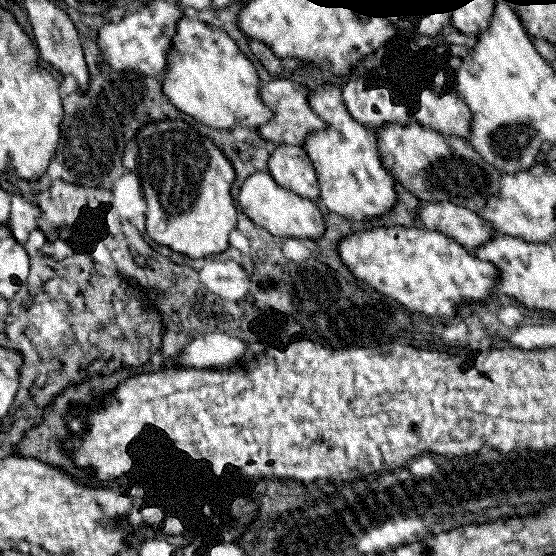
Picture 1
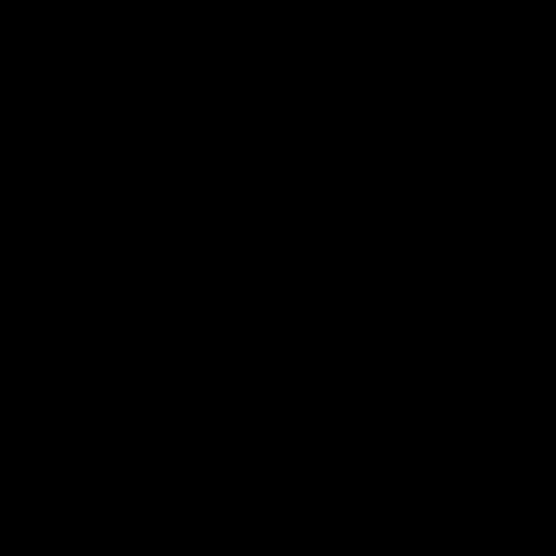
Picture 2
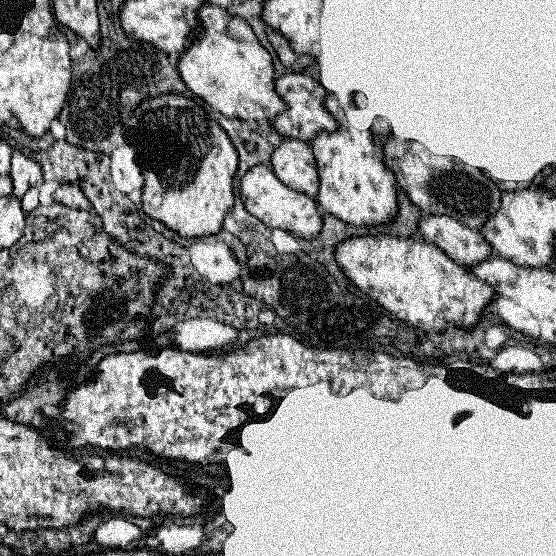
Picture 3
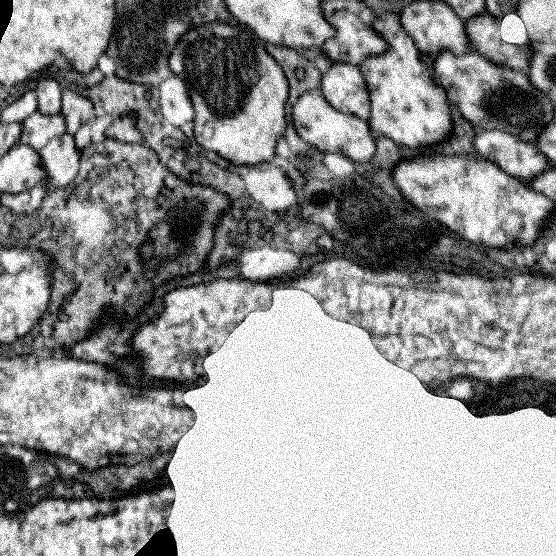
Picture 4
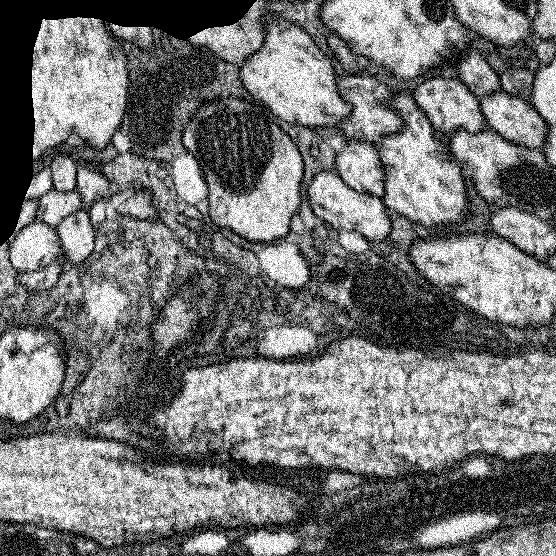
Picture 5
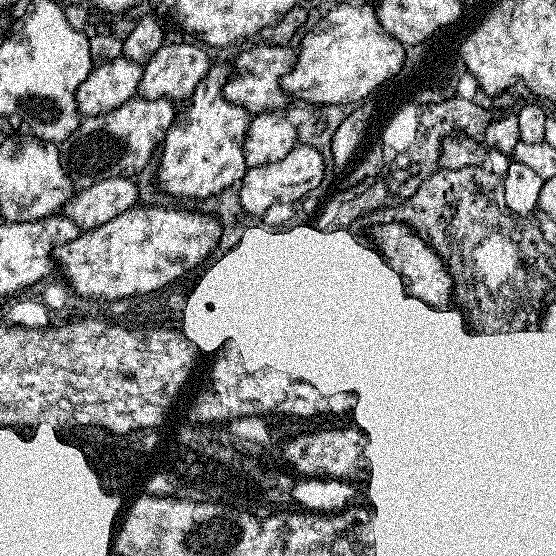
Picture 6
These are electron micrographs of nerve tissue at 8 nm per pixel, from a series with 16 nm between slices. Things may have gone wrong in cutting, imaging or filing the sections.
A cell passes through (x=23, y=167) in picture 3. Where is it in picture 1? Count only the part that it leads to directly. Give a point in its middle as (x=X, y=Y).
(x=25, y=215)

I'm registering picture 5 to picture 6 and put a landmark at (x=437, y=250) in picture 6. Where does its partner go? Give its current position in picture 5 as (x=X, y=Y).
(x=163, y=296)

